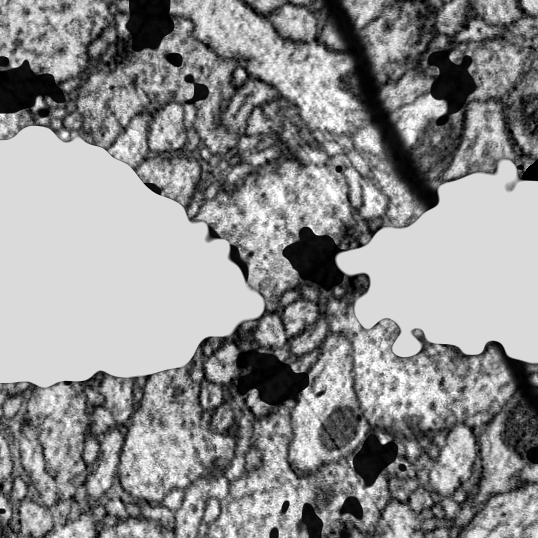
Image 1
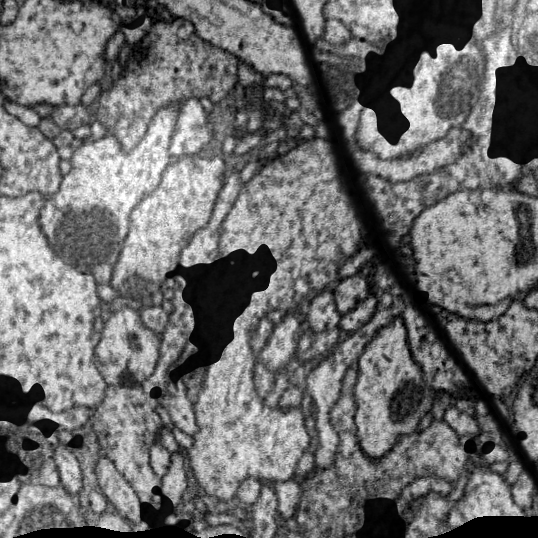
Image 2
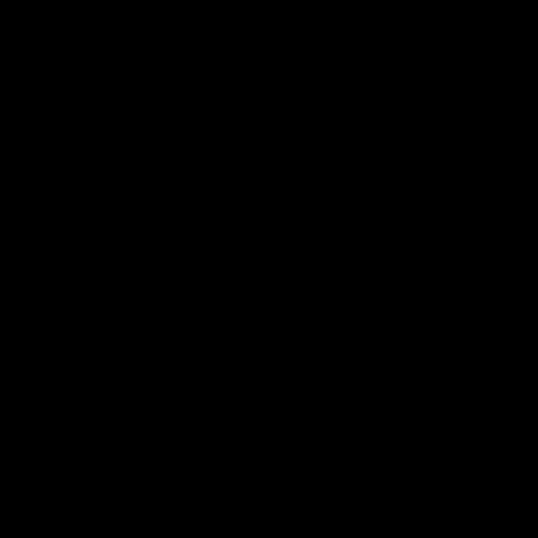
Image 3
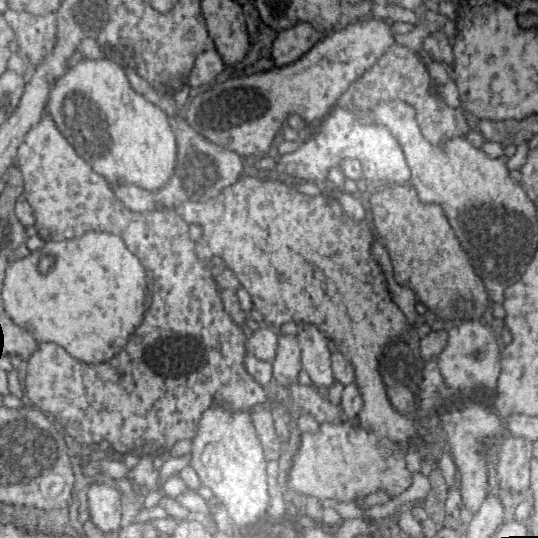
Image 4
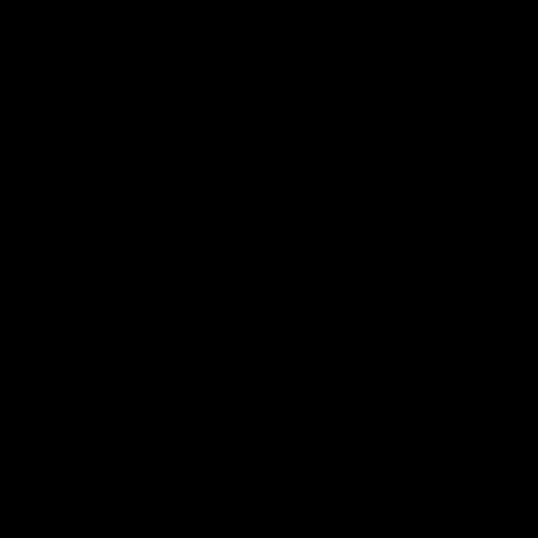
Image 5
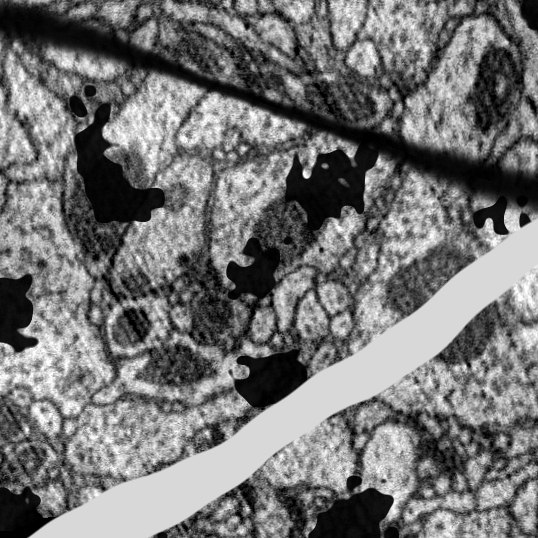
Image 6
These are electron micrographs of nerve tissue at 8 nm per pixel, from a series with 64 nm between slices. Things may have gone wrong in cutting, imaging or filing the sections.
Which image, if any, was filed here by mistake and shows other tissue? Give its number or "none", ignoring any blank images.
none

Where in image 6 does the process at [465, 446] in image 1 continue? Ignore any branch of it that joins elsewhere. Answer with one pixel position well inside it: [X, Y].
[526, 508]

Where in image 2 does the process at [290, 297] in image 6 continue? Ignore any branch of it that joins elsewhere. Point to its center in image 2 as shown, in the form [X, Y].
[280, 351]

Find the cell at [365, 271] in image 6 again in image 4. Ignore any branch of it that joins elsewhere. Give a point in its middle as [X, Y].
[228, 297]

